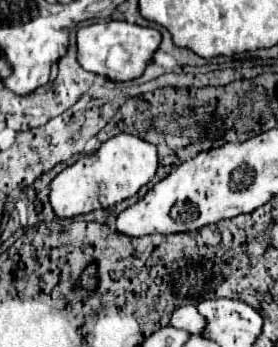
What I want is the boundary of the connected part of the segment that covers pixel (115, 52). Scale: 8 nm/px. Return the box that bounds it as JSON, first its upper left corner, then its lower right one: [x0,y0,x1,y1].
[76,20,160,82]

